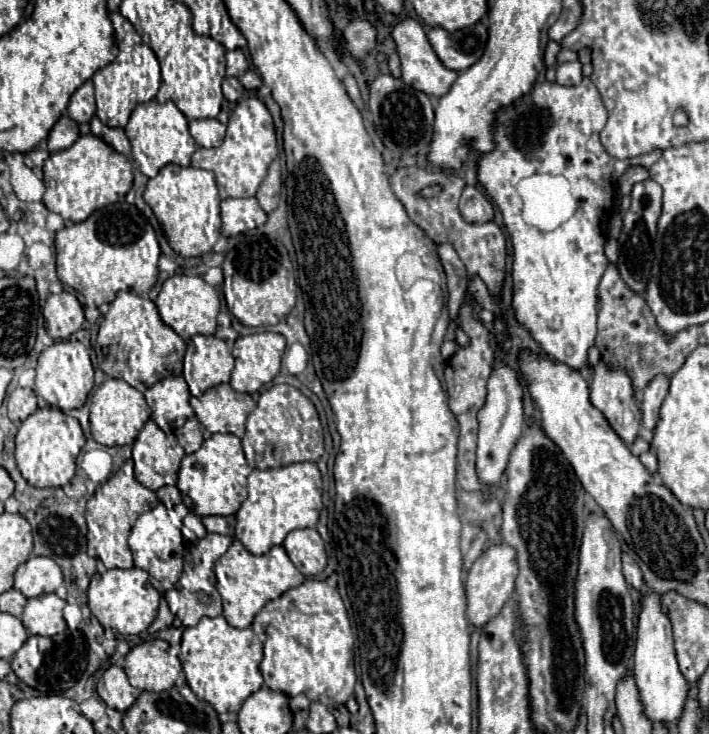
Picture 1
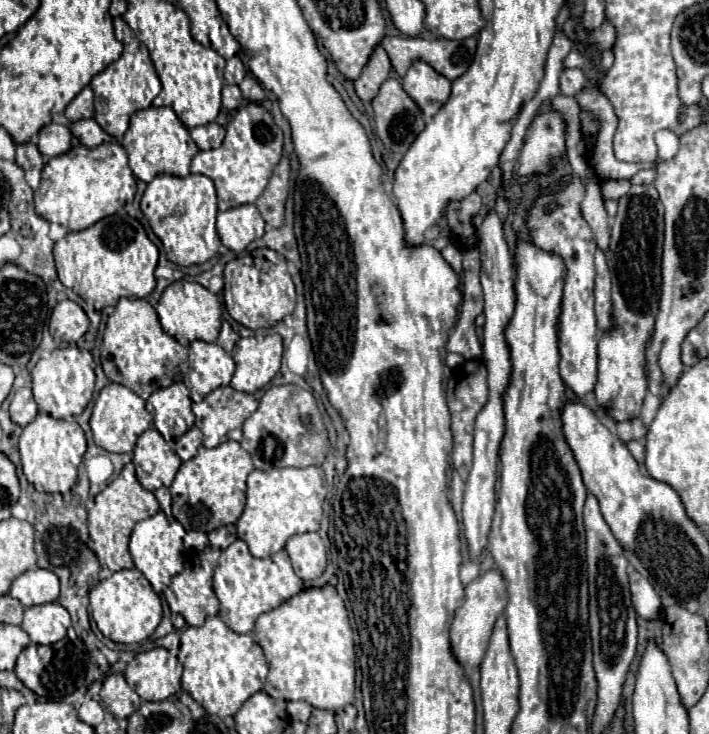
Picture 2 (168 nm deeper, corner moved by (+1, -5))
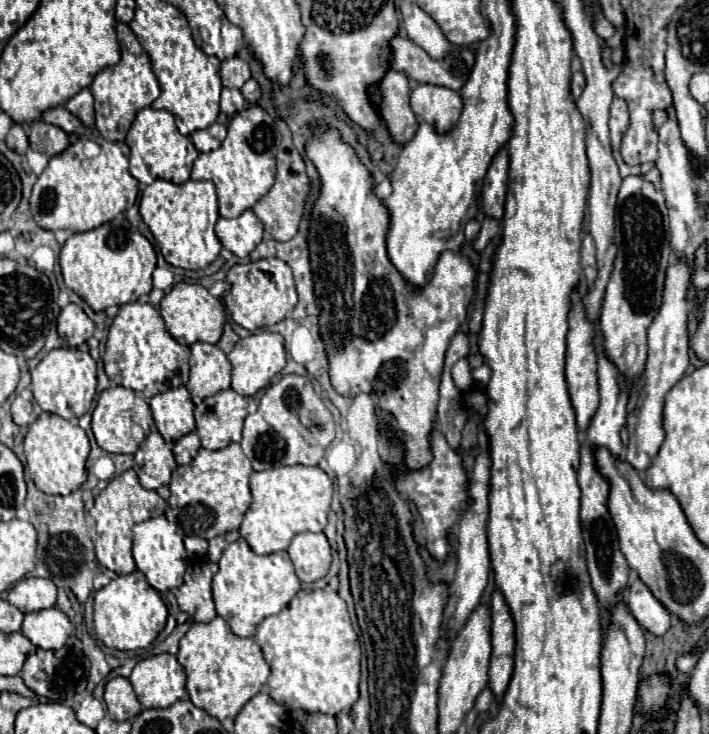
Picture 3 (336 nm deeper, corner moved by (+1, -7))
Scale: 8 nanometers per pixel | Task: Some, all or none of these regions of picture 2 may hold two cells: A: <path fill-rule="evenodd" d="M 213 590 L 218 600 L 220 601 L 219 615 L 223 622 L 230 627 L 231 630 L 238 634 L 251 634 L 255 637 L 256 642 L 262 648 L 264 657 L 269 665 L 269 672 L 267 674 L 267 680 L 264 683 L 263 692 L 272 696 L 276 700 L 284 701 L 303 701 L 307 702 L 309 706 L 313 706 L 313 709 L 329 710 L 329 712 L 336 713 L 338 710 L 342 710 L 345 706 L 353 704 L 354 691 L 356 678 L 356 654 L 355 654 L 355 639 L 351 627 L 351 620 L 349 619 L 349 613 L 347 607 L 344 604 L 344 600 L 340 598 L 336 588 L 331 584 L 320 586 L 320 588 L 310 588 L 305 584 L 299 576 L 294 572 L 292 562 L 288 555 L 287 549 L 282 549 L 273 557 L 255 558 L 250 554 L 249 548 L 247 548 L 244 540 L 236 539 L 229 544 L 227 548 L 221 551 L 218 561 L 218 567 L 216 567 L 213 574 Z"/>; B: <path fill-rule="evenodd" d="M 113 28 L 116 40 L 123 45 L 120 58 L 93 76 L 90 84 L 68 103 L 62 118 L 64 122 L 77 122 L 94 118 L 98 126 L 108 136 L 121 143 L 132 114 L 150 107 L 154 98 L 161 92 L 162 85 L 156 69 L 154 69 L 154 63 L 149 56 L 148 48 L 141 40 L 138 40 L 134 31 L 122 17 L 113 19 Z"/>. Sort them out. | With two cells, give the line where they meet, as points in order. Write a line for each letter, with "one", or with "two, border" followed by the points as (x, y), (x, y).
A: two, border (306, 584), (298, 593), (282, 601), (272, 609), (264, 611), (255, 620), (251, 633)
B: two, border (89, 85), (93, 94), (93, 117)

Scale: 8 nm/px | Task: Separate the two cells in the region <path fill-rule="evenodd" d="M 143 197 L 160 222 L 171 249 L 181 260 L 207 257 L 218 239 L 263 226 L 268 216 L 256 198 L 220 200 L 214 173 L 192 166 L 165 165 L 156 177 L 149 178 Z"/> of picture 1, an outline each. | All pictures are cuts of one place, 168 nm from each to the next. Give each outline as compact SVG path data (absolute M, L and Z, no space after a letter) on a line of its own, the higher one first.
M165 165L156 177L149 178L143 197L179 259L205 258L212 253L213 245L222 237L220 198L212 171L192 166Z
M230 198L220 200L222 237L229 238L244 234L263 226L268 214L259 206L256 198Z

